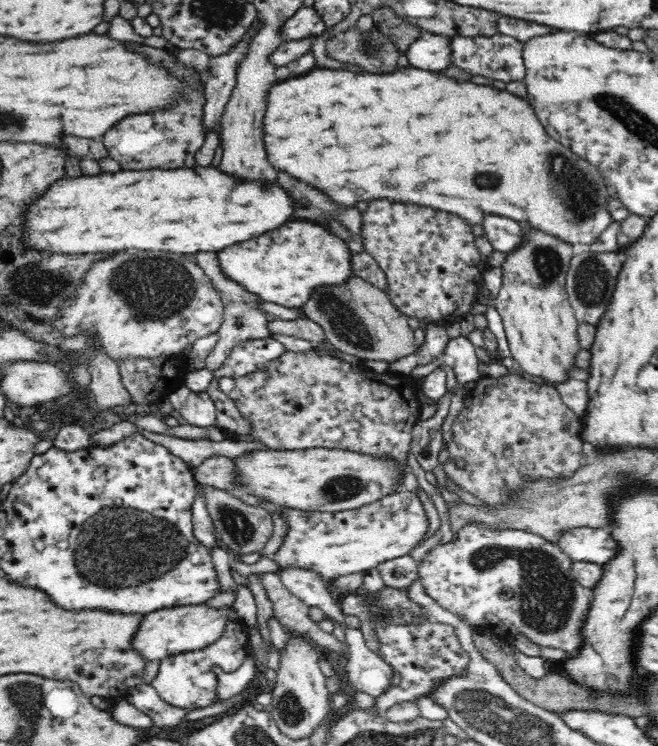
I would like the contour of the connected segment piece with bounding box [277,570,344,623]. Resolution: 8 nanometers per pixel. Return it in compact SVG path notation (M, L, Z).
M284 570L277 574L280 575L284 586L308 606L322 609L334 622L344 622L344 614L338 600L330 593L329 583L318 574L306 570Z

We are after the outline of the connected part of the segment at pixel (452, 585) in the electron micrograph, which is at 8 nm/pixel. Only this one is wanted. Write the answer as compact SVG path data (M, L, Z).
M464 526L456 541L438 543L428 550L419 563L419 576L424 592L442 608L469 624L474 632L488 632L500 640L526 636L540 647L577 653L586 637L581 633L592 592L572 577L572 560L556 546L540 536L522 530L490 532L484 526Z

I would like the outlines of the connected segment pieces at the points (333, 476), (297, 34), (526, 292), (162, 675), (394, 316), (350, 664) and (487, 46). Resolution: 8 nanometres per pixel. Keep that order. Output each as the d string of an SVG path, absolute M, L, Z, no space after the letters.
M307 448L297 451L243 450L232 459L234 487L256 496L261 505L309 512L342 512L374 503L394 493L396 463L346 449Z
M300 7L292 18L281 27L281 40L284 44L298 42L315 35L326 35L327 27L314 7Z
M525 221L520 222L520 226L524 240L518 248L506 252L500 267L501 287L491 305L496 307L503 320L515 369L552 385L567 379L566 372L574 366L574 356L581 349L577 337L580 322L565 289L567 270L574 256L572 244Z
M235 610L234 616L226 620L222 633L222 637L207 648L181 652L160 661L158 673L151 685L164 702L174 708L186 709L186 712L206 708L217 702L218 675L220 672L232 673L242 666L248 654L250 638L249 626L240 622Z
M354 274L342 284L320 284L310 292L309 300L300 308L303 318L308 318L324 329L325 338L338 351L354 355L363 361L368 359L397 361L414 353L414 331L408 325L408 317L402 315L382 289Z
M343 627L349 646L345 675L352 688L376 697L392 684L395 668L382 657L368 649L360 629Z
M498 33L494 36L456 36L451 38L451 68L464 72L464 76L458 78L472 78L483 76L489 80L499 80L506 84L510 82L525 82L526 64L524 52L527 43L522 43L516 38Z

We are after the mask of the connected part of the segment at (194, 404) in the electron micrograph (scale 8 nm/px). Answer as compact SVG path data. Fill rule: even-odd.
M192 391L178 411L178 414L189 425L198 427L216 425L215 404L206 391Z

